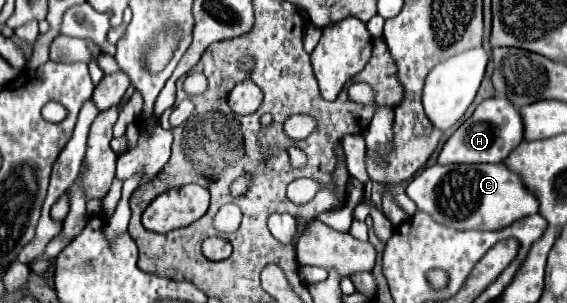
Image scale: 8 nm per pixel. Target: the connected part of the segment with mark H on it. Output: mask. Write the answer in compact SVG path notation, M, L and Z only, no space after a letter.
M504 97L484 99L470 119L466 119L454 135L444 143L438 163L502 163L516 145L522 141L522 117L518 109Z

